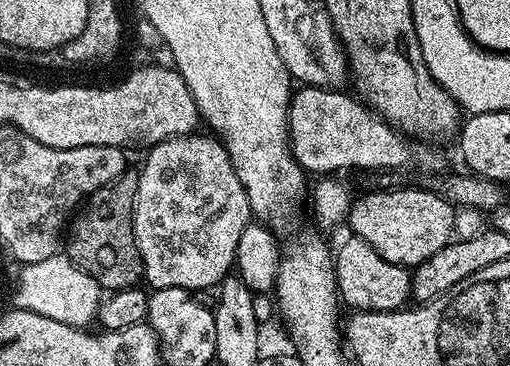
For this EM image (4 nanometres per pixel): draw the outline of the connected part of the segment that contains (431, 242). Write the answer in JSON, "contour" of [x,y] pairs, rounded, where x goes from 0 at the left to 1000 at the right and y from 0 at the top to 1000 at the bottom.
{"contour":[[[822,508],[735,522],[692,544],[678,612],[690,620],[688,642],[733,672],[757,716],[786,721],[806,738],[835,716],[835,705],[859,694],[859,683],[888,653],[886,620],[894,612],[896,571],[871,538]]]}

